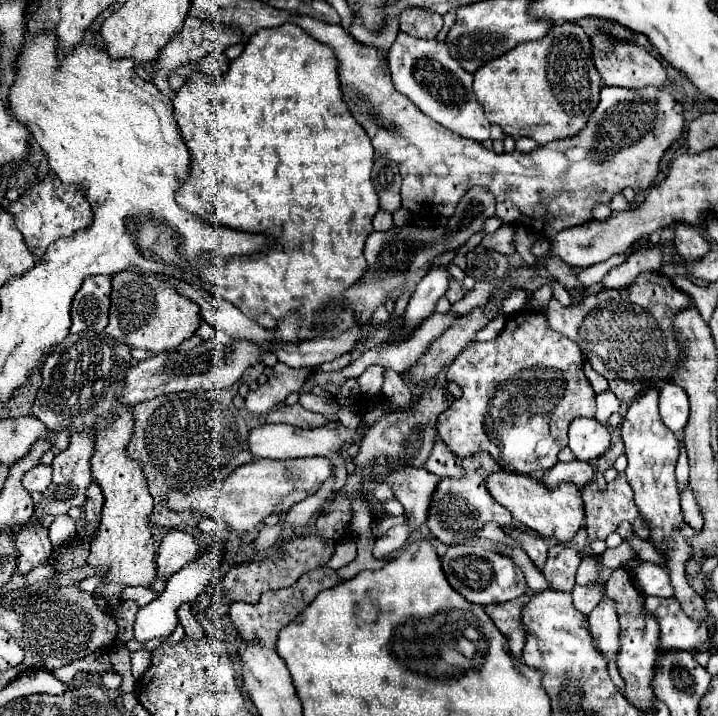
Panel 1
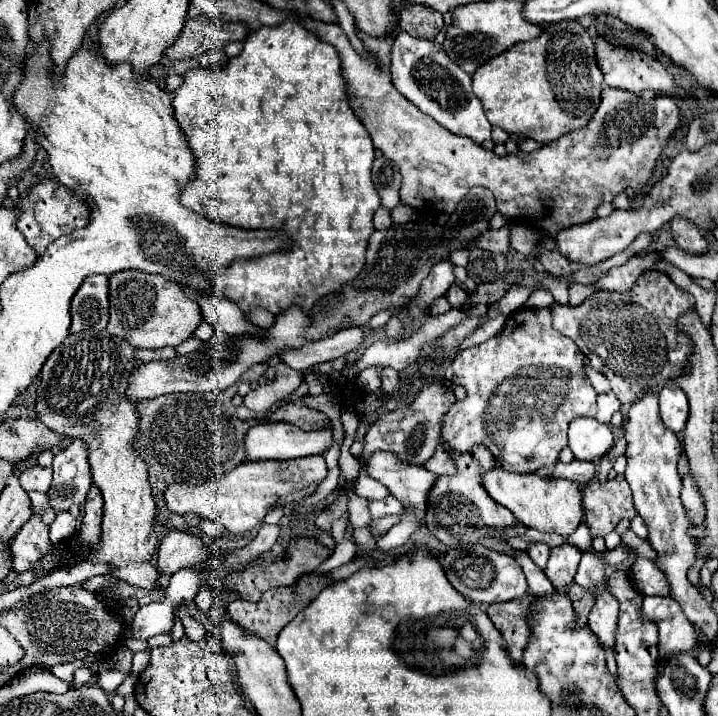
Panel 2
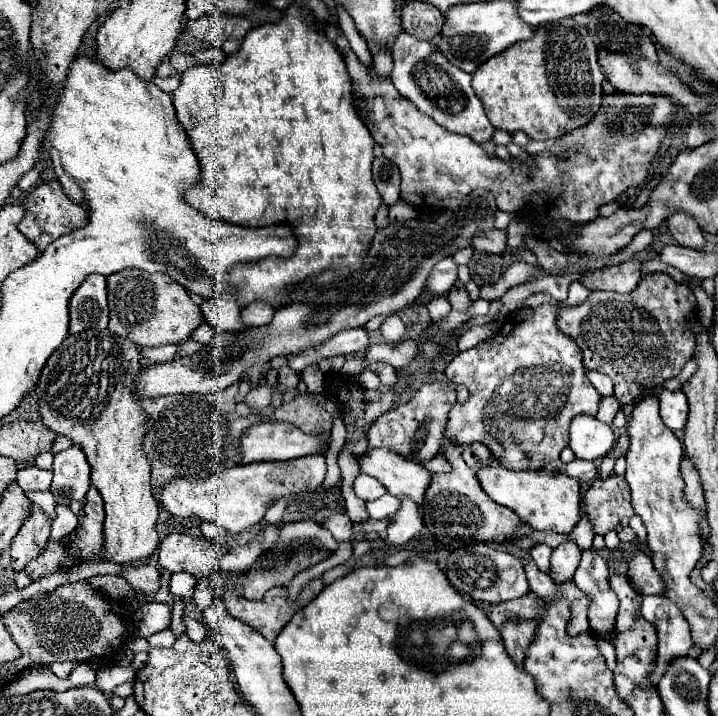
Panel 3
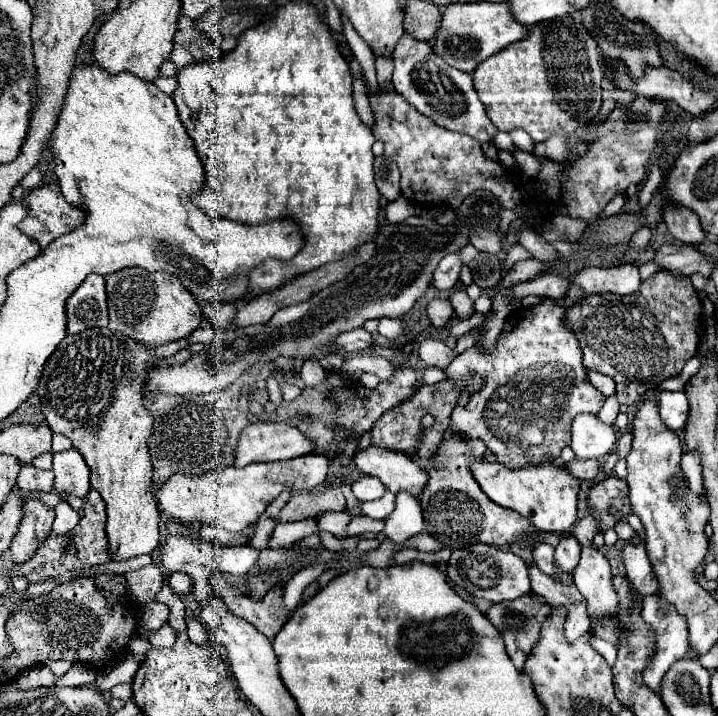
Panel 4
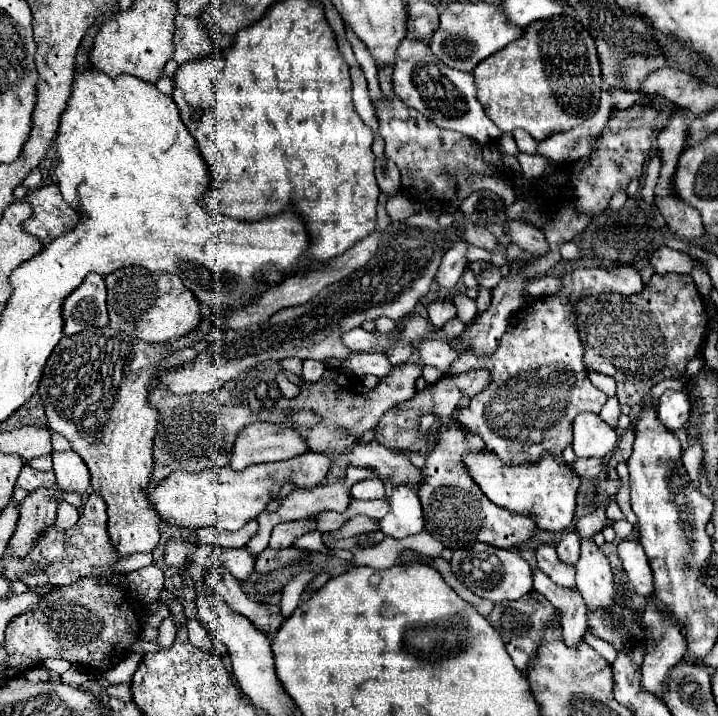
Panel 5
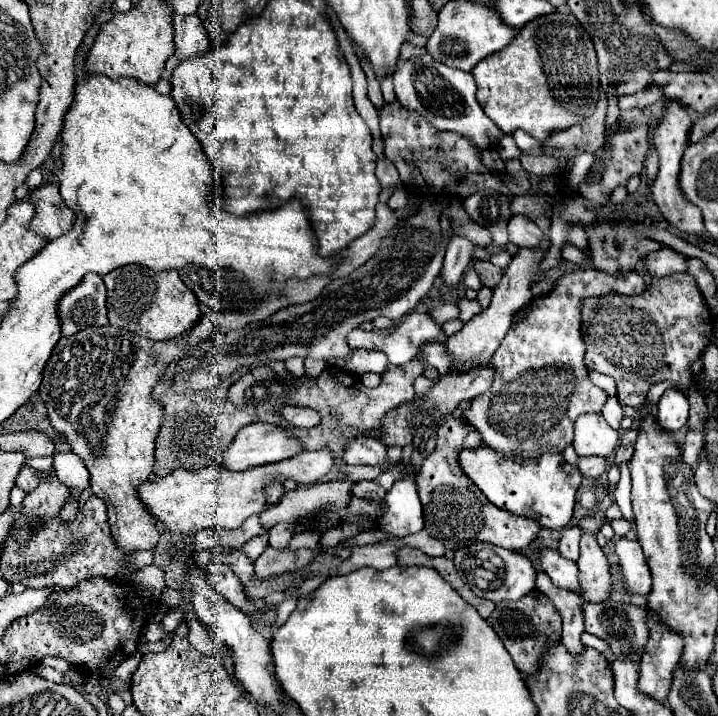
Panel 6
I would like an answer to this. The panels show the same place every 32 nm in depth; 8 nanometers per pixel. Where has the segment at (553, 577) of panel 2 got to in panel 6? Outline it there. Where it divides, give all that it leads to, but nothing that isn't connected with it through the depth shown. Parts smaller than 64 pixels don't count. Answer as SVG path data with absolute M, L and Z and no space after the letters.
M568 526L562 530L562 538L560 538L560 546L558 546L558 552L568 558L568 560L578 560L580 556L580 536L582 536L582 530L580 526Z

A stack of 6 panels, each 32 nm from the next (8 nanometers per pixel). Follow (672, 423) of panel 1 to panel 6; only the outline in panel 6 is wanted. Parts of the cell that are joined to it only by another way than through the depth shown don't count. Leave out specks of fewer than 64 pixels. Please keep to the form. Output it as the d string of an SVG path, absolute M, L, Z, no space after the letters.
M668 388L658 402L656 420L666 432L676 432L676 430L684 428L688 422L688 400L686 400L686 396L676 388Z

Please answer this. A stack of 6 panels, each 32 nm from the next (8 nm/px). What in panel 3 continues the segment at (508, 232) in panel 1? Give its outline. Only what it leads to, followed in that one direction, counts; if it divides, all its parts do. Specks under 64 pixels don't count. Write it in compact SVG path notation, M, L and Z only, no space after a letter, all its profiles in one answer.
M490 230L488 234L478 234L472 238L472 246L480 252L500 254L506 250L506 230Z

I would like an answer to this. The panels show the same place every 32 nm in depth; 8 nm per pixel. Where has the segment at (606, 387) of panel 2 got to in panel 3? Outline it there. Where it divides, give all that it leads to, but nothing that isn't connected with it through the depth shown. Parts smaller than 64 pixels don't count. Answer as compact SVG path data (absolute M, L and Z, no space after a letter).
M588 370L588 378L590 378L592 386L594 386L602 396L612 396L612 394L614 394L614 384L612 384L612 380L610 380L606 374Z

